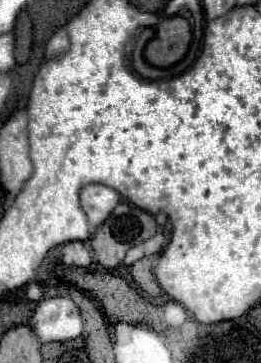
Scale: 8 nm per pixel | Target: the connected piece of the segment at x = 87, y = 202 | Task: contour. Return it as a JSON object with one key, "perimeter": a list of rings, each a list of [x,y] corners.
{"perimeter":[[[89,184],[81,190],[81,206],[91,222],[91,226],[99,226],[113,212],[119,202],[119,194],[103,184]]]}

